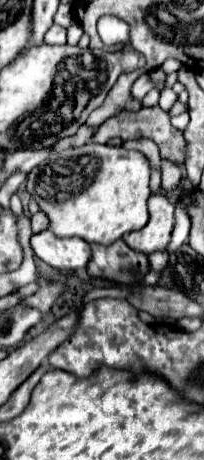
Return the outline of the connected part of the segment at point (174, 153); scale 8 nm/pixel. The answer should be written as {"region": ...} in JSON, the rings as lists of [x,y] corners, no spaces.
{"region":[[[141,106],[139,112],[121,112],[121,116],[113,116],[109,118],[105,124],[101,124],[97,130],[95,130],[95,136],[93,136],[93,142],[97,144],[107,144],[107,140],[111,138],[121,138],[121,140],[137,140],[137,138],[149,138],[153,140],[159,150],[161,150],[161,158],[163,160],[169,160],[173,164],[183,164],[185,162],[185,146],[187,146],[187,140],[183,138],[183,132],[173,128],[171,124],[171,118],[167,112],[163,112],[159,106]]]}

